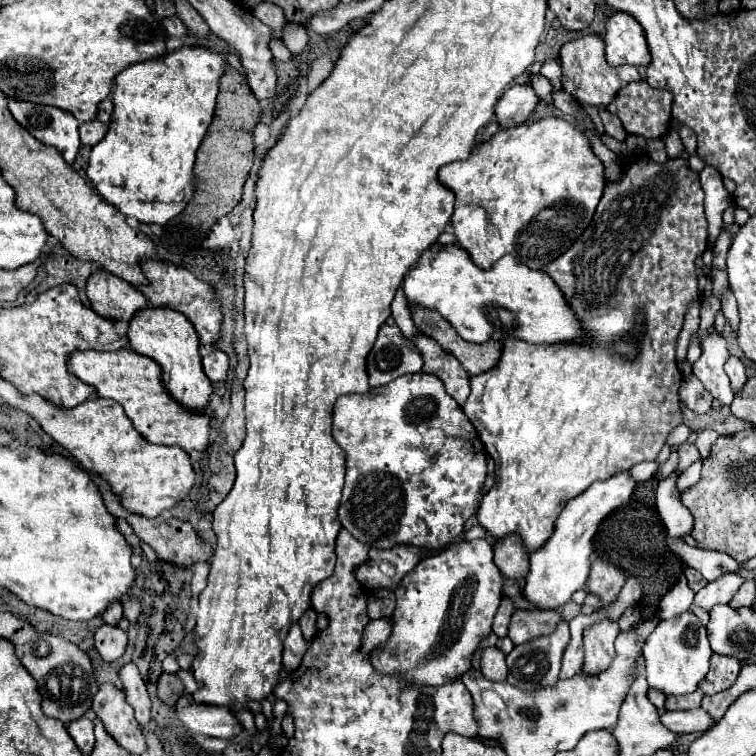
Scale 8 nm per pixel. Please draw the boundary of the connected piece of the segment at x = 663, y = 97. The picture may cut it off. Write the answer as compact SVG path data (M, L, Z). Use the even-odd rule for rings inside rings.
M642 79L642 81L634 81L634 83L622 87L622 91L618 91L616 99L608 105L608 111L612 111L614 115L620 117L620 121L628 133L640 135L646 139L660 139L670 131L670 123L672 123L670 107L672 107L672 93L652 89Z

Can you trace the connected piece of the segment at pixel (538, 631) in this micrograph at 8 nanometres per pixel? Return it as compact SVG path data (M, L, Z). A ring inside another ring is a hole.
M514 611L508 625L508 637L514 645L526 643L538 635L550 633L562 617L556 611Z

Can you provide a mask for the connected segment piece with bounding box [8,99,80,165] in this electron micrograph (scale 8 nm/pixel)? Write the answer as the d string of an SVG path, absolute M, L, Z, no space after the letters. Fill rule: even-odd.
M10 99L8 101L12 117L40 143L56 147L68 165L74 163L76 153L80 149L78 121L56 107L34 105Z

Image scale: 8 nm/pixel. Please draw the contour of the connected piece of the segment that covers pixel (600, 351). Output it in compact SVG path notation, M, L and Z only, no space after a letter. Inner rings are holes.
M636 157L634 163L624 171L620 183L606 185L604 195L602 195L596 215L594 215L594 223L582 233L582 239L578 239L578 243L574 243L574 247L570 247L570 251L566 251L566 255L560 255L558 259L554 259L554 263L548 263L546 273L556 281L556 285L562 289L564 297L568 299L570 307L578 315L578 319L590 339L590 345L572 345L572 343L530 345L530 343L518 341L518 339L508 339L504 343L500 363L496 367L492 367L490 371L486 371L478 377L472 377L472 381L470 381L472 393L464 405L464 413L476 427L476 433L478 433L480 441L484 443L484 449L488 451L488 455L492 455L492 459L496 463L496 483L482 497L476 517L478 517L478 525L484 527L494 537L494 541L496 539L500 541L502 537L514 533L520 537L520 541L528 553L538 551L554 533L554 523L570 499L584 493L594 481L606 481L612 475L634 467L636 463L654 461L658 457L660 449L664 447L668 435L672 433L672 429L682 423L682 409L680 409L680 399L678 399L678 387L682 383L682 373L676 367L676 341L682 331L684 313L688 309L688 303L698 299L698 277L696 277L694 261L706 249L706 237L708 237L706 229L708 229L708 221L704 215L704 191L700 187L698 173L694 173L684 159L668 159L664 165L658 165L648 157ZM638 309L642 309L646 315L644 335L640 337L640 353L634 361L626 361L614 353L614 343L620 339L626 339L628 333L636 327L634 315Z

